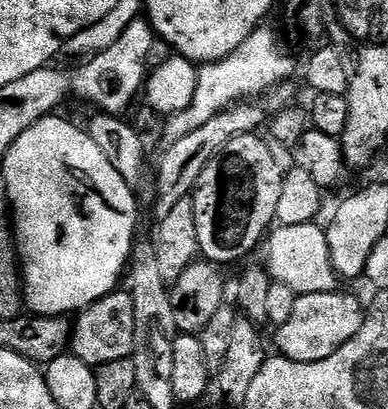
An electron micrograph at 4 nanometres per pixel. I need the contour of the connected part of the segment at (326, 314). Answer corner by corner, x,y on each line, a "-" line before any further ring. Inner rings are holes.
339,289
328,293
308,293
298,296
292,317
284,321
273,332
277,354
283,355
297,363
324,361
324,357
332,357
340,345
348,345
356,333
360,333
360,325
364,325
367,308
354,295
345,295

